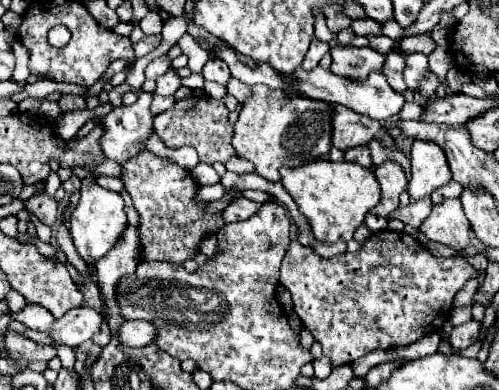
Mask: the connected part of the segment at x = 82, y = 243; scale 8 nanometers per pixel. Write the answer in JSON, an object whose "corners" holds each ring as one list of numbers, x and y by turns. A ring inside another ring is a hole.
{"corners":[[85,177,81,183,81,199,77,207,71,213,71,239,75,243,77,253,87,265,93,265,109,247,113,247,115,239,121,237,121,231,125,231,125,211,123,211,123,199,119,193,113,193,109,189,103,189,95,183,95,179]]}

